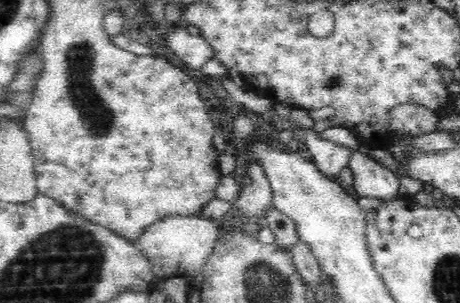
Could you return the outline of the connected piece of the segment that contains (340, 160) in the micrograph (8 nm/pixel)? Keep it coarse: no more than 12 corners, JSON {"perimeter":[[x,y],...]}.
{"perimeter":[[312,130],[303,150],[330,179],[356,152]]}

